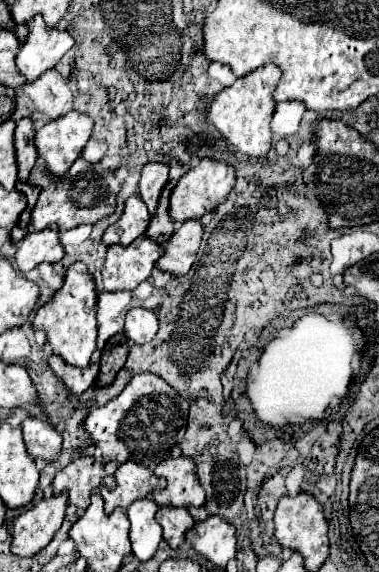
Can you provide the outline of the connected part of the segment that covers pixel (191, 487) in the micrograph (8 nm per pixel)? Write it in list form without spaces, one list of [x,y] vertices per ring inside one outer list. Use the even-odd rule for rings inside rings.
[[[169,458],[157,464],[155,474],[167,480],[167,486],[163,490],[155,490],[151,494],[157,506],[203,506],[205,494],[195,478],[195,466],[189,458]]]

